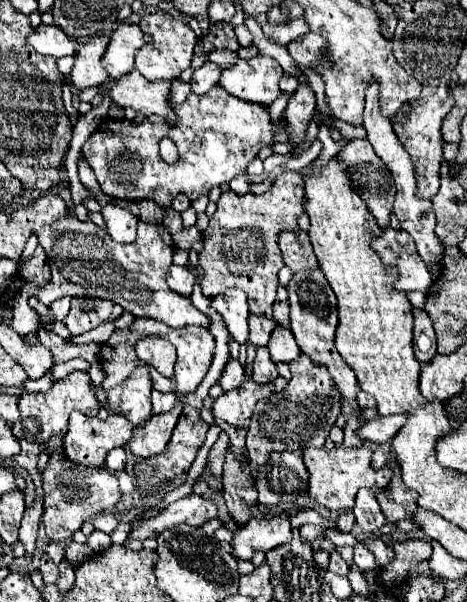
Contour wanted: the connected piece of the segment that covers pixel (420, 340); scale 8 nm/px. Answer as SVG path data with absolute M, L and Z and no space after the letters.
M414 309L414 355L422 365L430 363L436 355L436 337L432 321L420 309Z

